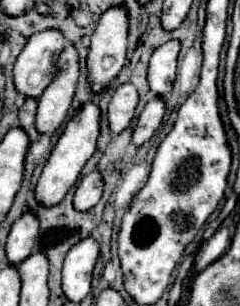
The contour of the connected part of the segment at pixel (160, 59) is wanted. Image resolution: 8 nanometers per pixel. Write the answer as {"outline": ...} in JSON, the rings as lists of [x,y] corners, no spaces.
{"outline":[[[170,39],[168,43],[160,45],[154,55],[150,57],[148,67],[148,83],[152,93],[166,95],[172,91],[172,81],[176,77],[176,59],[180,53],[180,41]]]}

